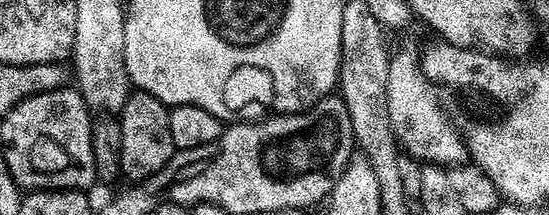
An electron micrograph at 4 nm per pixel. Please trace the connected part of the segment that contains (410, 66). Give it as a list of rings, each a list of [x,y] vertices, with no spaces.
[[[404,47],[397,55],[395,52],[389,58],[386,109],[397,144],[413,159],[439,164],[443,168],[454,167],[469,158],[466,139],[461,132],[459,135],[452,128],[452,123],[444,116],[435,94],[437,95],[437,92],[433,84],[429,83],[424,72],[420,70],[418,51],[412,47]]]

